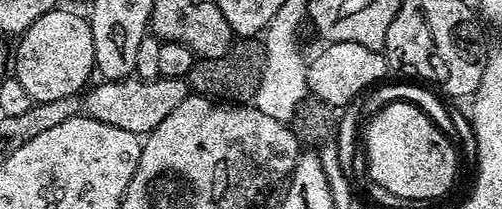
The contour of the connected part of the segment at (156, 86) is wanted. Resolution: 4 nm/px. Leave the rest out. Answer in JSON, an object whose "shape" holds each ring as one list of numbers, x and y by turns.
{"shape":[[134,75,123,81,102,80,100,84,94,84,84,94,84,116,138,135,147,135,159,127,159,123,163,123,163,119,167,119,167,115,171,115,171,111,175,111,175,107,179,107,179,103,183,103,183,99,191,93,188,84,180,77,157,76,153,81,143,81]]}

